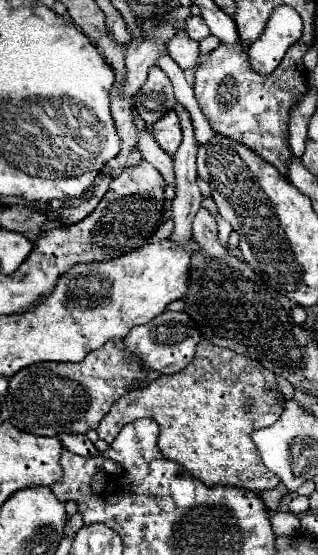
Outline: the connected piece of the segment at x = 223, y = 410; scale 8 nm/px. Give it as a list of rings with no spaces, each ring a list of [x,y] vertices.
[[[200,340],[196,346],[196,354],[192,362],[180,370],[180,374],[172,376],[160,376],[154,382],[150,382],[142,390],[132,390],[124,394],[104,416],[104,422],[100,422],[98,436],[100,440],[112,444],[118,432],[138,418],[150,418],[158,422],[160,434],[158,434],[158,446],[162,454],[178,464],[182,464],[194,478],[200,478],[204,484],[226,484],[226,486],[238,486],[252,492],[272,490],[280,484],[276,474],[272,474],[264,462],[260,462],[260,452],[256,444],[252,442],[252,432],[264,426],[270,426],[280,418],[284,410],[284,396],[278,388],[276,374],[270,370],[264,370],[256,360],[246,358],[242,354],[236,354],[228,348],[212,346],[208,340]]]

